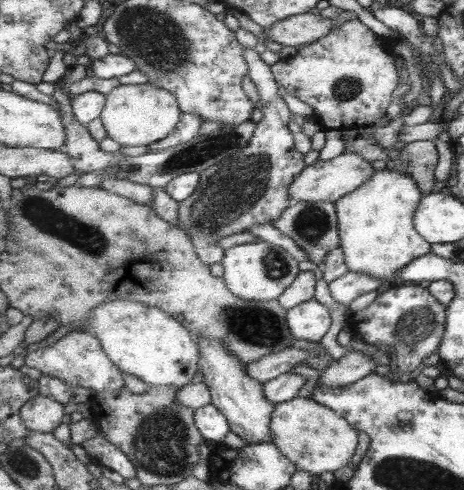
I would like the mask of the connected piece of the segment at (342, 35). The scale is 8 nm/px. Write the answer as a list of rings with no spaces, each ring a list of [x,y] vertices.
[[[357,18],[337,24],[325,38],[305,44],[296,55],[281,58],[272,71],[289,94],[313,108],[322,128],[358,129],[372,126],[387,114],[401,80],[396,59],[387,41]]]

